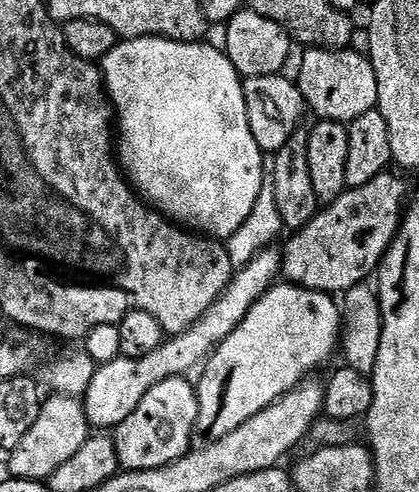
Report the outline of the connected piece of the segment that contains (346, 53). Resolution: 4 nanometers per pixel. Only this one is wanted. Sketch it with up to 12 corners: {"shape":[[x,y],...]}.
{"shape":[[307,47],[296,83],[315,117],[349,125],[378,106],[355,50]]}

